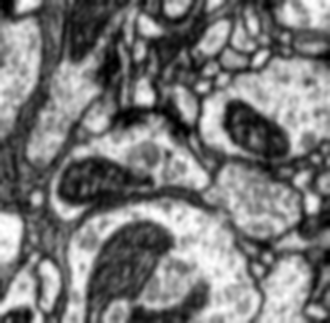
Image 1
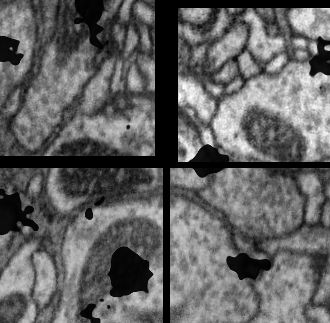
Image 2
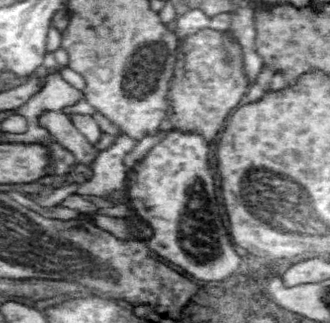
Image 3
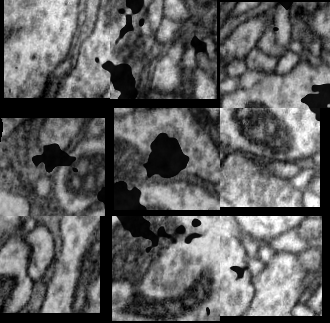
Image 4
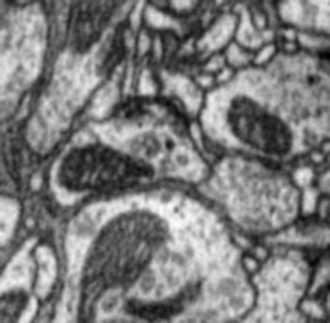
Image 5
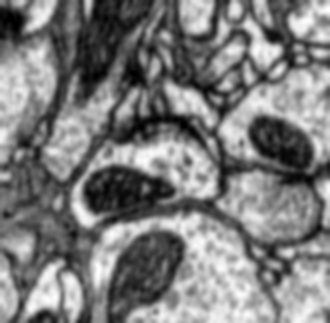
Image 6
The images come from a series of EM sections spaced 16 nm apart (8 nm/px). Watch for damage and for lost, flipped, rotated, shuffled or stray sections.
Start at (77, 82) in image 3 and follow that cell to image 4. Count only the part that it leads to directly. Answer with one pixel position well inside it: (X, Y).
(286, 64)

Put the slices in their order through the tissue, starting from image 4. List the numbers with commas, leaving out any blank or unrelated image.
4, 1, 5, 2, 6, 3

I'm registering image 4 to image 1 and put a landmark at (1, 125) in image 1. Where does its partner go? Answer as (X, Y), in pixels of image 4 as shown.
(26, 90)

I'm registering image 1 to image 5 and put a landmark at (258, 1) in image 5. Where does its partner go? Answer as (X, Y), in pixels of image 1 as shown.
(250, 7)

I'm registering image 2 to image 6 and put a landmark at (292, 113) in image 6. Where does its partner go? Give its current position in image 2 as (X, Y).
(287, 108)

